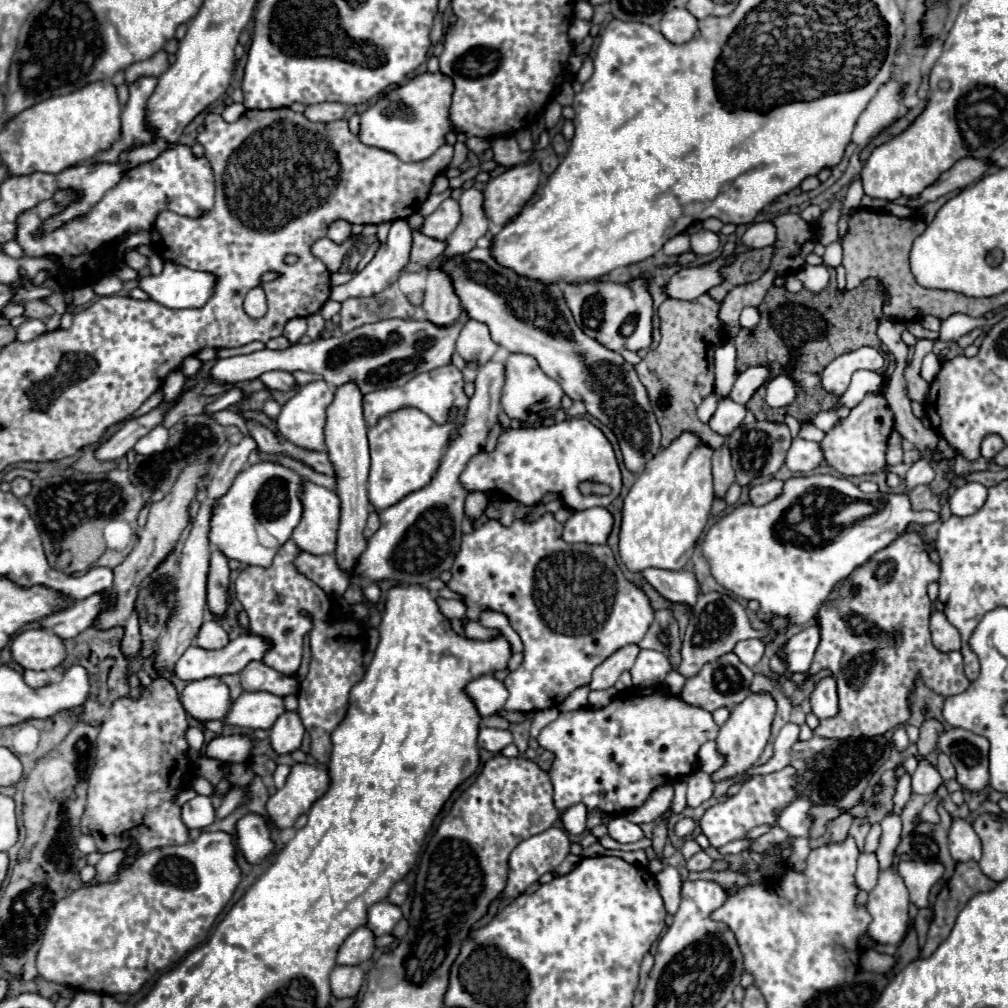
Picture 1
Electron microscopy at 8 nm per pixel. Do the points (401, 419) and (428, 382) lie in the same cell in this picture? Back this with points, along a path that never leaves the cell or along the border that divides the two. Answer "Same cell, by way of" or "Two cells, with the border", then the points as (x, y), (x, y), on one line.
Two cells, with the border (369, 427), (375, 426), (384, 416), (396, 412), (396, 410), (412, 407), (421, 410), (439, 425), (447, 424), (451, 409), (456, 409), (455, 429)

